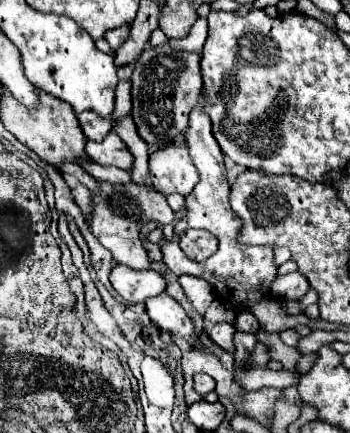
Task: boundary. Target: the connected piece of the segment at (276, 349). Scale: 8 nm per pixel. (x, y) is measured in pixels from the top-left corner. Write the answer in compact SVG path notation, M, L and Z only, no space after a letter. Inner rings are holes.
M260 329L258 331L258 343L268 347L268 355L272 361L280 361L284 365L284 369L296 371L296 361L300 359L300 353L294 347L284 345L276 333L268 333L268 331Z

